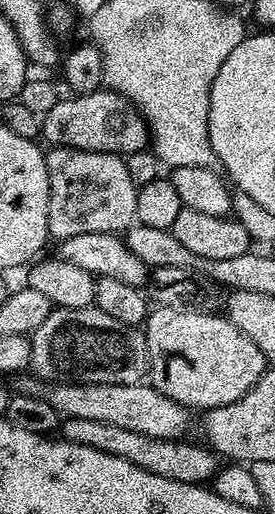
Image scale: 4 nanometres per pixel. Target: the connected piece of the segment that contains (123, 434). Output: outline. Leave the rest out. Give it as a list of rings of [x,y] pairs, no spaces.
[[[81,417],[62,419],[60,437],[65,443],[100,449],[100,453],[120,457],[120,461],[129,461],[132,465],[136,465],[136,469],[144,469],[144,473],[156,473],[156,477],[168,477],[168,481],[206,485],[213,480],[220,466],[219,456],[201,442],[186,443],[187,441],[182,439],[144,437],[144,433],[132,433],[132,429],[120,429],[117,425],[104,425],[101,421],[87,421]]]

